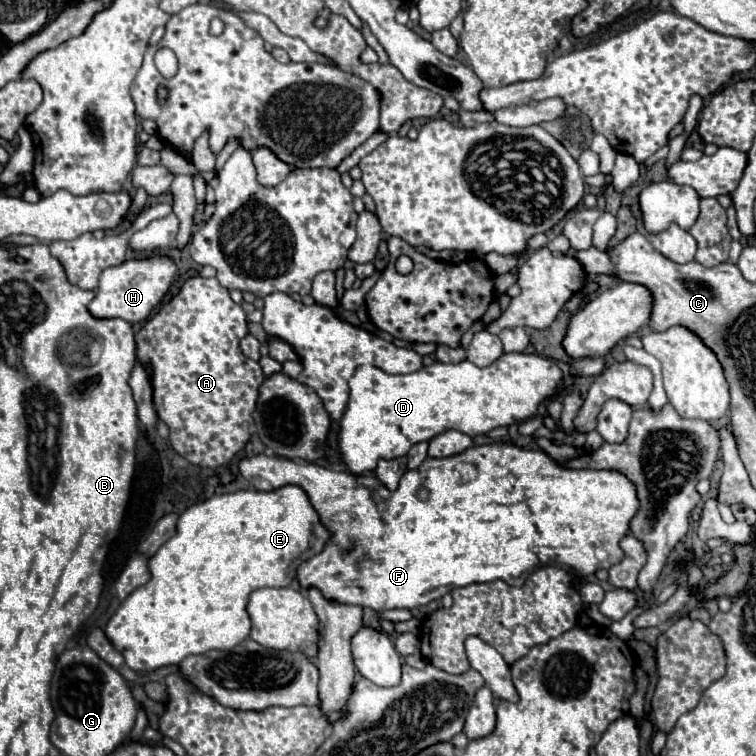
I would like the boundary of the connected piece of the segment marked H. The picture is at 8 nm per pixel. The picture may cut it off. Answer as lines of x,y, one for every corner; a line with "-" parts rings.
160,256
146,260
128,260
120,266
106,268
100,274
100,286
96,290
94,300
88,304
88,310
98,320
122,318
130,324
144,322
150,318
152,310
166,296
174,274
176,274
176,264
170,258
160,258

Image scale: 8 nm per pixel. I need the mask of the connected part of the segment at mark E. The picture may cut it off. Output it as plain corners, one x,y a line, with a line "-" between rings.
288,484
272,492
240,490
212,496
180,514
176,534
148,560
150,580
120,604
110,616
104,634
122,652
126,666
136,672
152,672
162,666
180,664
190,654
230,650
250,634
250,616
246,614
250,592
266,586
290,586
296,568
318,554
328,538
330,532
320,524
316,510
300,486

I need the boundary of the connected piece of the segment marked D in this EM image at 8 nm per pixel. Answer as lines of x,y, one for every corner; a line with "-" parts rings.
502,354
486,368
472,362
434,362
400,376
386,374
374,366
360,366
348,384
348,406
338,422
338,452
342,464
360,476
376,470
380,458
406,456
412,444
430,440
440,432
458,430
478,436
534,416
540,402
560,390
562,370
554,360
542,356

